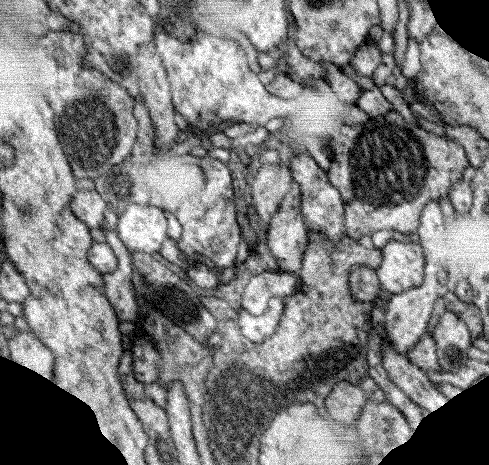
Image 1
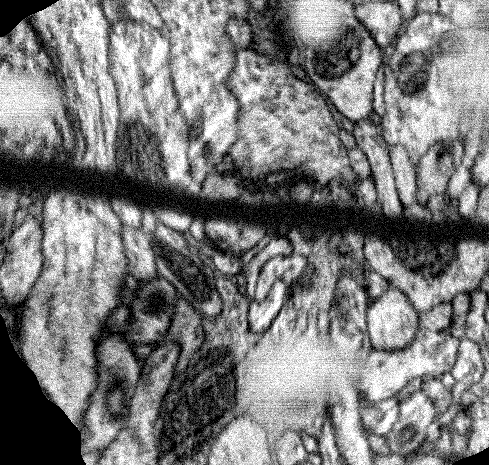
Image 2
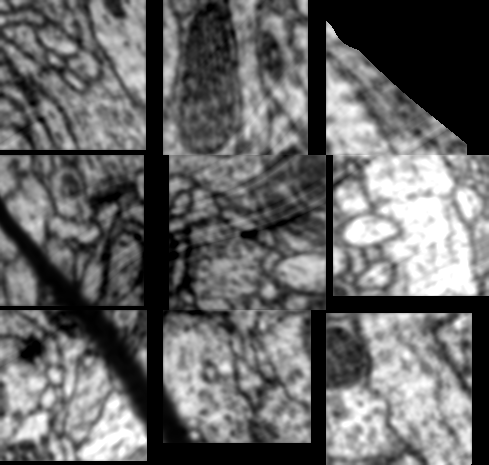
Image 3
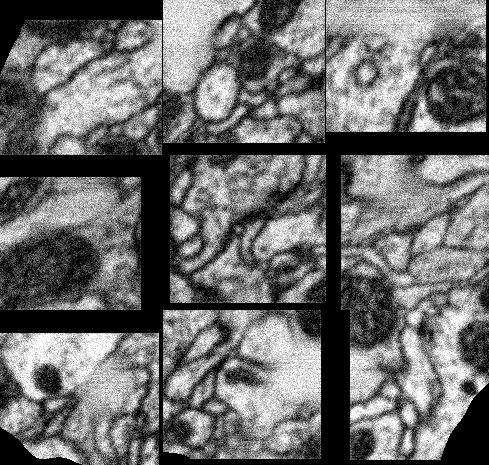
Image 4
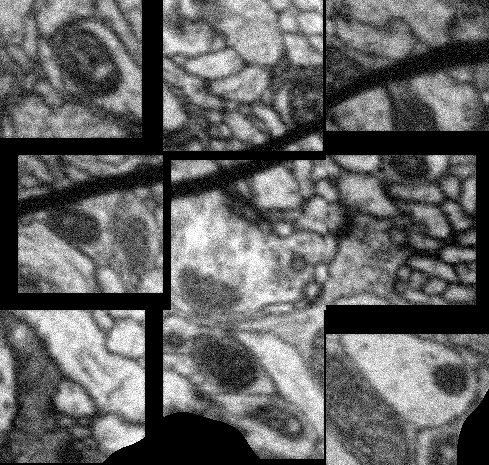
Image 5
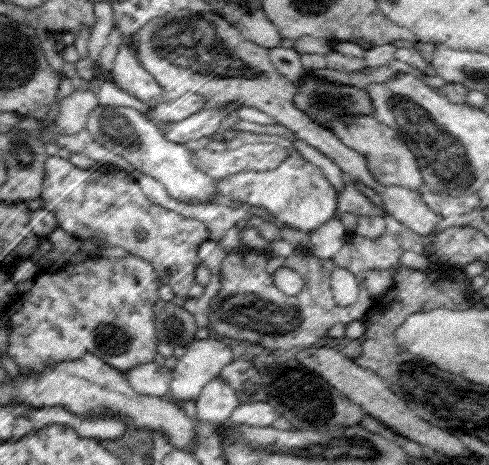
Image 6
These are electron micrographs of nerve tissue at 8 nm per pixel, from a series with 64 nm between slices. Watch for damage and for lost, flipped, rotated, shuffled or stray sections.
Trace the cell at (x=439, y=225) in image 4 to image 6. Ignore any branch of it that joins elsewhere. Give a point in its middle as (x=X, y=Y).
(x=182, y=109)

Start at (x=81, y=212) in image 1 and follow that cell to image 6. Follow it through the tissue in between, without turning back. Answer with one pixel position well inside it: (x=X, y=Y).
(x=148, y=380)

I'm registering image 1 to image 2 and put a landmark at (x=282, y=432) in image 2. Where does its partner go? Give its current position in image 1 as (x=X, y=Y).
(x=331, y=387)

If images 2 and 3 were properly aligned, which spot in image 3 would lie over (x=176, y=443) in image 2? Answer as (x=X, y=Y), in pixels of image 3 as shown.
(x=212, y=27)

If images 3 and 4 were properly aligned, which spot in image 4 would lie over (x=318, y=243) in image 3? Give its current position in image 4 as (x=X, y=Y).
(x=180, y=110)

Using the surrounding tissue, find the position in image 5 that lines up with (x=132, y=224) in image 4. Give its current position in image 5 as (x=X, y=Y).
(x=278, y=314)

